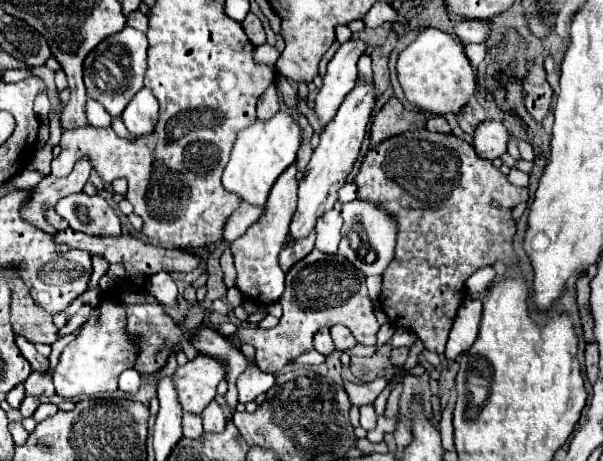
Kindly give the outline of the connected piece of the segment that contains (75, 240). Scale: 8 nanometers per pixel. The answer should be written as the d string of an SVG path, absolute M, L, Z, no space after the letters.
M65 229L65 231L59 231L55 235L55 243L67 243L69 247L73 249L85 249L89 251L91 255L103 255L109 263L125 263L125 271L127 271L127 277L133 279L137 273L143 273L145 277L151 277L159 271L191 271L197 267L197 257L185 253L183 249L165 249L165 247L155 247L151 243L143 243L139 241L137 237L133 235L119 235L119 239L111 239L111 237L91 237L91 235L83 235L79 231L71 231Z

